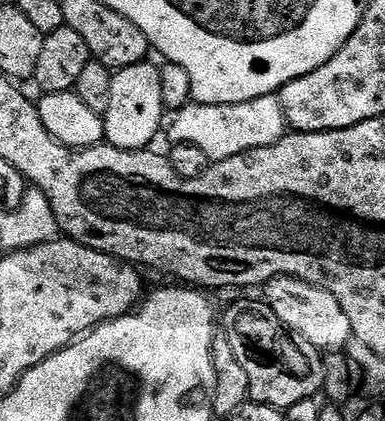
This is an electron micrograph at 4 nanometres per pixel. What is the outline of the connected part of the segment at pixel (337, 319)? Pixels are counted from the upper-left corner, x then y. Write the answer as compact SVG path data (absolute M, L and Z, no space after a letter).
M281 275L266 284L266 291L265 301L271 306L273 313L277 313L283 324L303 342L318 347L323 353L342 352L343 346L352 342L351 326L349 317L345 317L345 309L341 309L341 305L337 305L337 297L333 297L325 289L314 287L291 275Z

